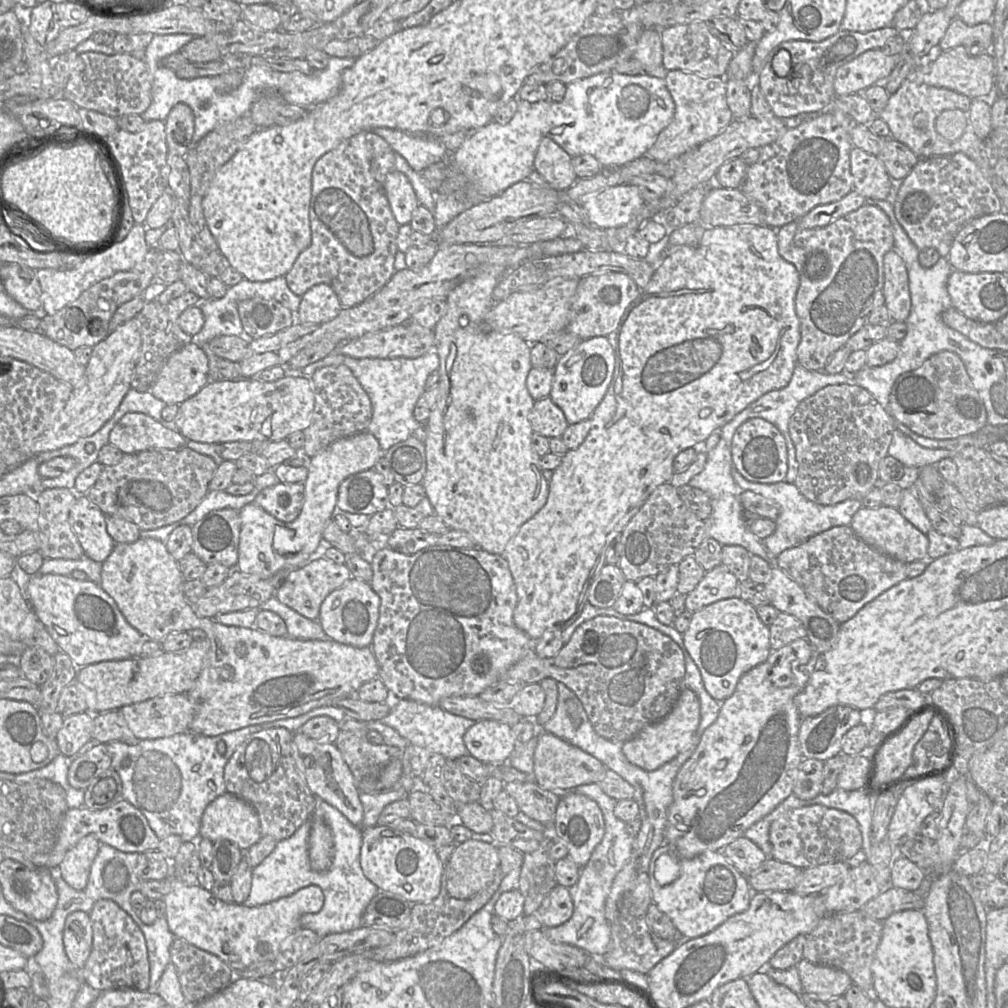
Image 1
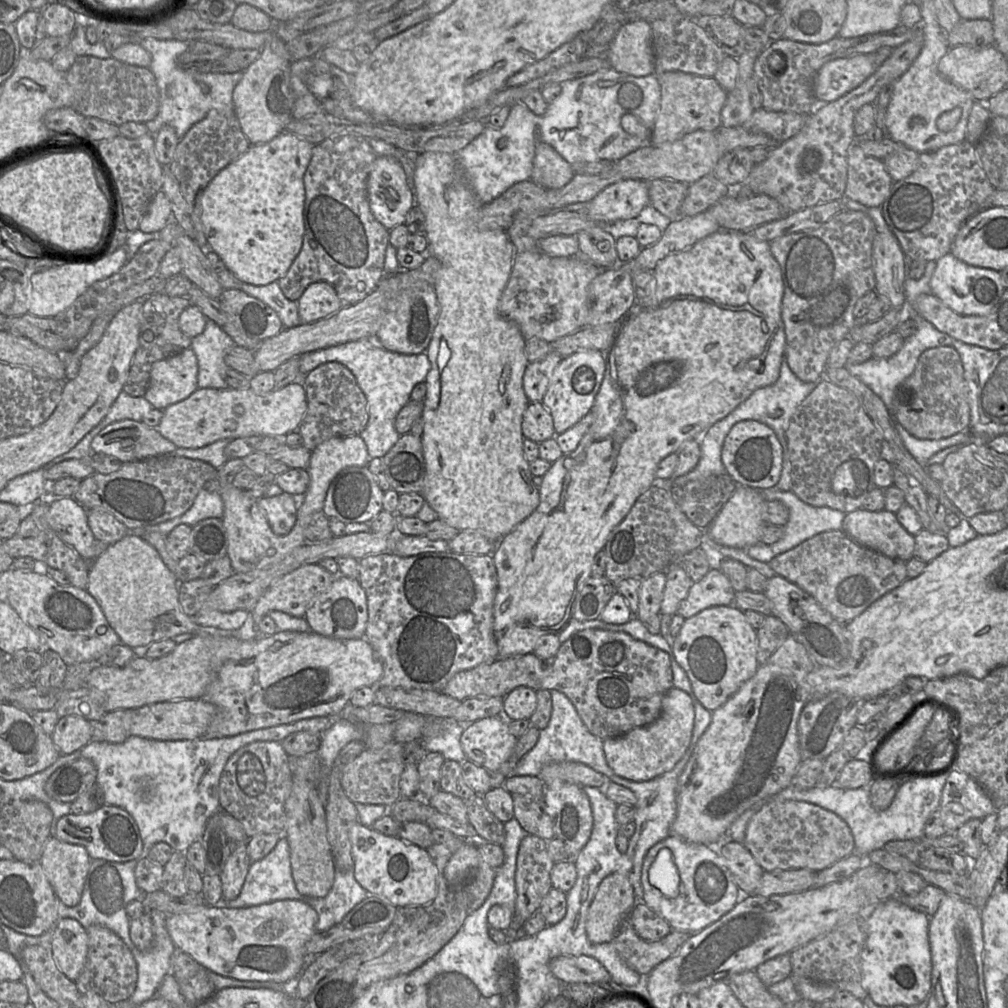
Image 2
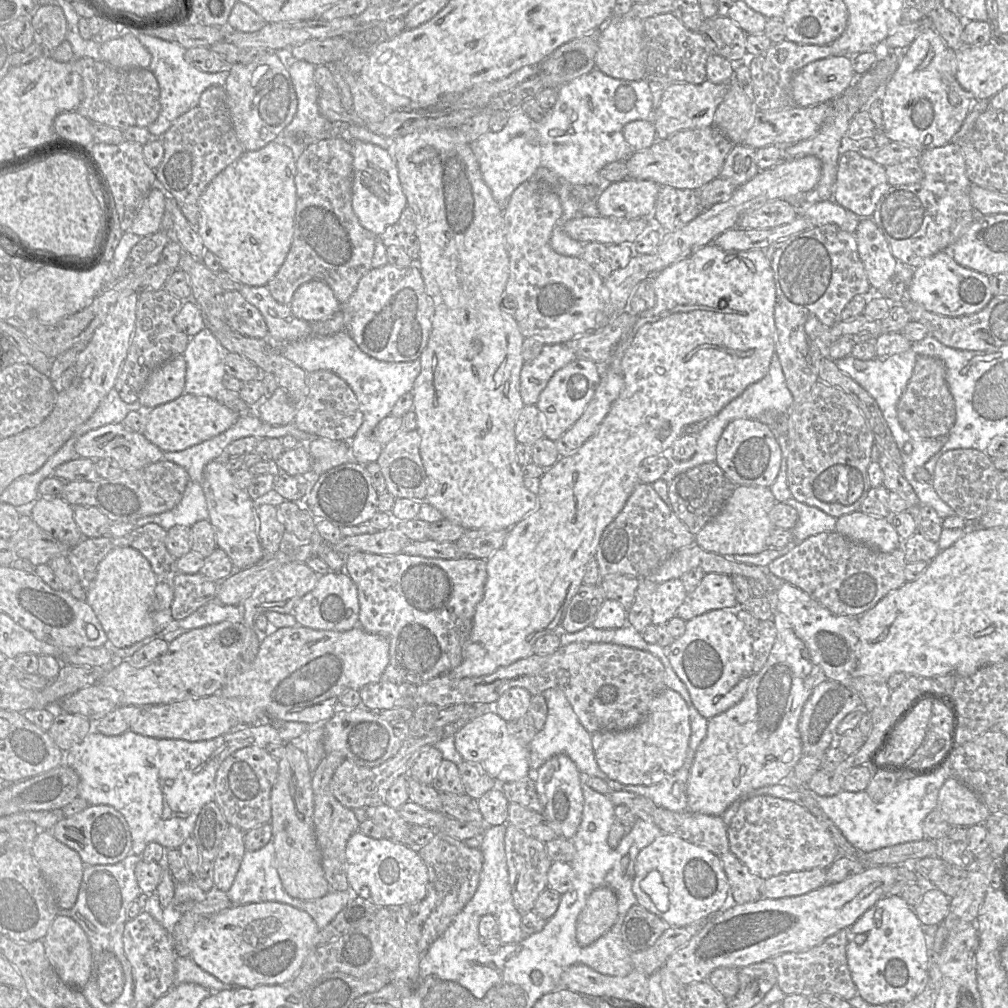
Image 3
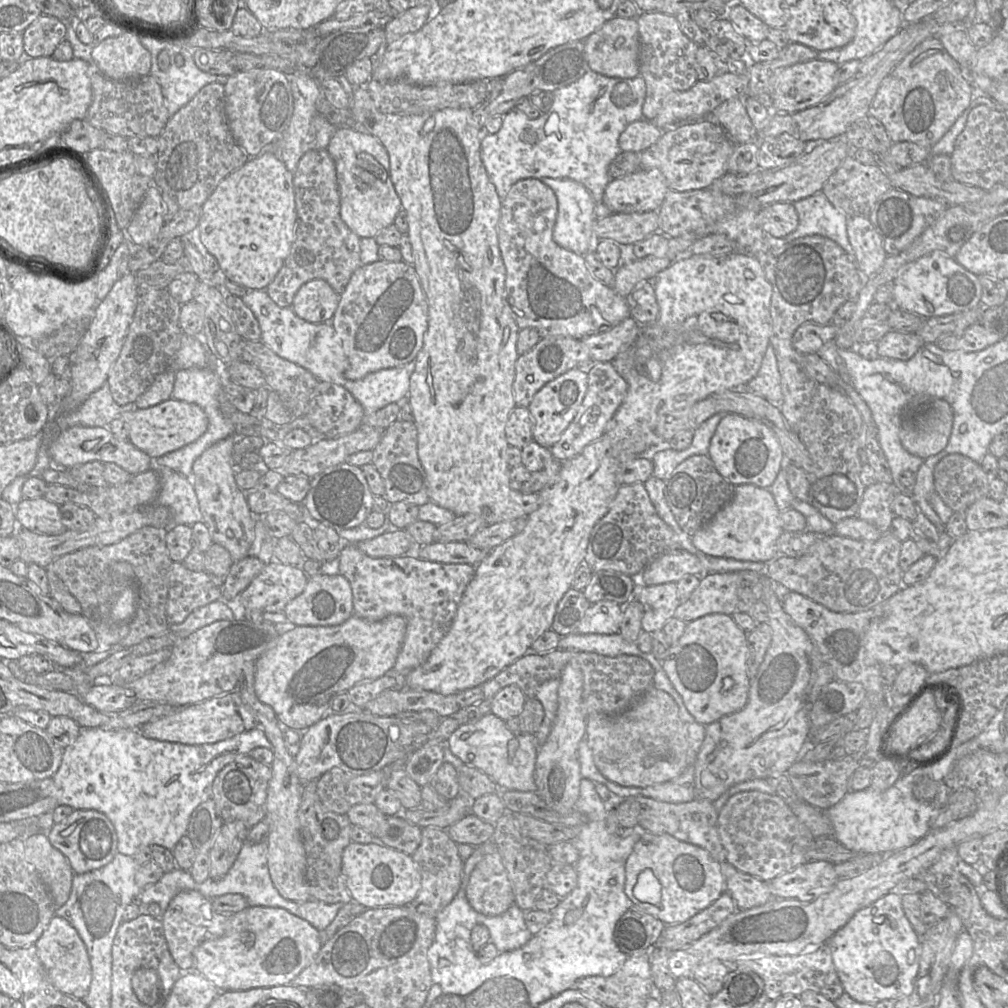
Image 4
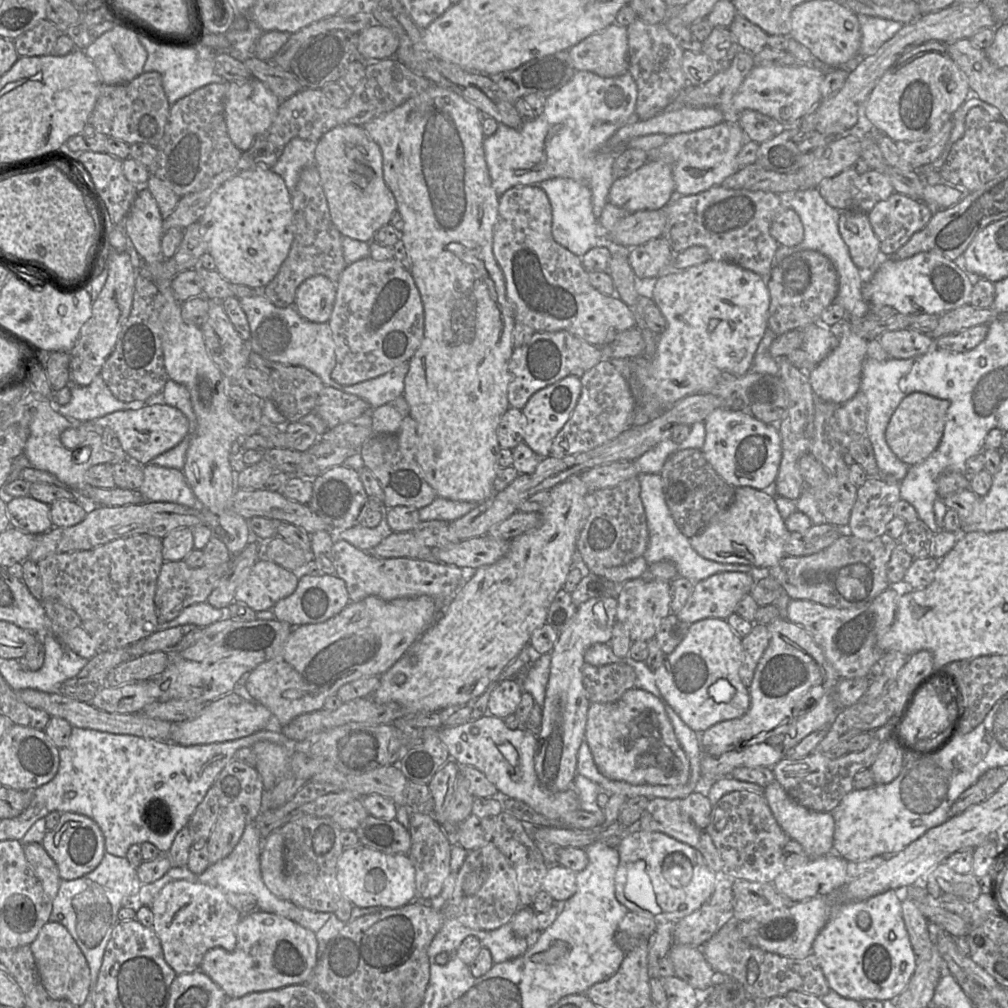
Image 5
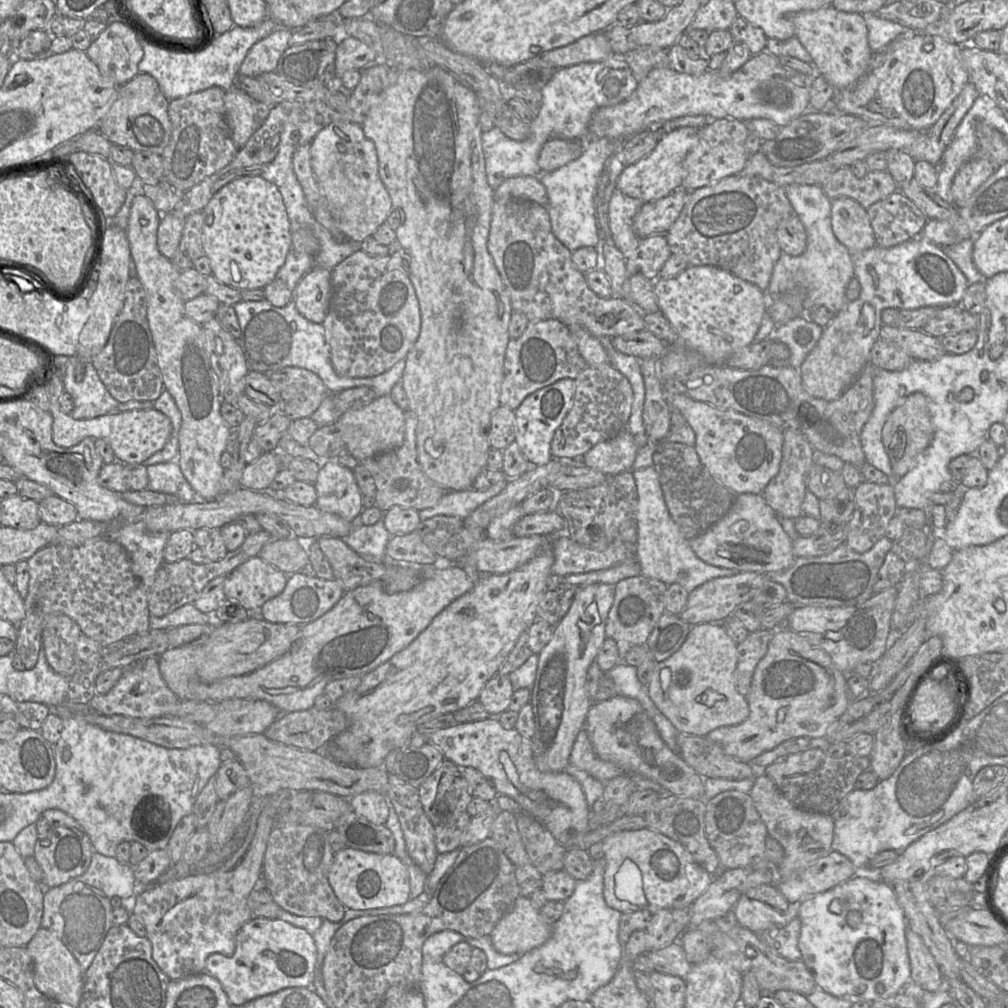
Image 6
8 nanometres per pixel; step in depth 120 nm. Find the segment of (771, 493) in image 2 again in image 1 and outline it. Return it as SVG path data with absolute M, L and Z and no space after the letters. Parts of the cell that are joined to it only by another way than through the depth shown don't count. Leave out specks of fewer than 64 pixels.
M733 464L732 476L743 491L760 494L778 505L779 515L775 520L776 529L769 537L761 540L775 557L784 550L800 545L809 538L830 528L850 525L853 515L862 507L862 501L856 499L849 499L834 505L817 504L802 495L794 483L787 483L786 481L771 484L751 482L745 479L733 467Z

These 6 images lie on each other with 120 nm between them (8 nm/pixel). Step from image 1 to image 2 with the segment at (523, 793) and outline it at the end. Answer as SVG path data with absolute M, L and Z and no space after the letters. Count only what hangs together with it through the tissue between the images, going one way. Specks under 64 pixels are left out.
M511 794L514 806L514 817L521 827L530 835L546 841L554 838L553 821L546 811L542 800L529 796Z

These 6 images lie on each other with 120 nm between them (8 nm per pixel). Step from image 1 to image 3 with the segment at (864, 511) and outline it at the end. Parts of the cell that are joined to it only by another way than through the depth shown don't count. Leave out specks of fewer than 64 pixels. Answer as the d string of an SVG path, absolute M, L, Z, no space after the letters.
M860 511L837 518L835 531L885 553L902 547L904 542L891 525L889 517L869 516Z

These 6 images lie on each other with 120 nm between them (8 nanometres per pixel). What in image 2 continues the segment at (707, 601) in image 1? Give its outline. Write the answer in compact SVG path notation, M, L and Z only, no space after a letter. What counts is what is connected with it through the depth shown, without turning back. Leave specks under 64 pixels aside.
M713 568L691 586L677 613L686 620L713 606L732 605L735 596L736 591L728 577L720 569Z

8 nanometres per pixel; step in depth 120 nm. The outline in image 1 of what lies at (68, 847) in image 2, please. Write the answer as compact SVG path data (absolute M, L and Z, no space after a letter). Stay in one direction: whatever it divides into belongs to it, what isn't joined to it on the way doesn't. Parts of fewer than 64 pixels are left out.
M88 834L68 850L57 867L63 880L75 890L83 890L88 882L91 865L99 851L100 842Z

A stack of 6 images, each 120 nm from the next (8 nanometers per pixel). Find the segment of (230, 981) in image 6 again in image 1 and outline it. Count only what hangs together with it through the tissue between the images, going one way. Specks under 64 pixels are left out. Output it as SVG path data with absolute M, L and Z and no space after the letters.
M172 867L167 878L170 891L164 897L166 919L175 938L219 957L234 971L274 960L282 943L301 927L302 915L318 913L324 904L323 891L316 885L261 906L247 907L235 902L225 903L199 885L185 885L172 875Z

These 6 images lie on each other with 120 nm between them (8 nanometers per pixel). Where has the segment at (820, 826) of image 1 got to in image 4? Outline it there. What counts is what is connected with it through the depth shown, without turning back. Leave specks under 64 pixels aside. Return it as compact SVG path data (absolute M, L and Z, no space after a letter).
M743 791L731 796L718 812L717 824L726 861L765 882L806 863L806 851L814 840L783 798L760 791Z

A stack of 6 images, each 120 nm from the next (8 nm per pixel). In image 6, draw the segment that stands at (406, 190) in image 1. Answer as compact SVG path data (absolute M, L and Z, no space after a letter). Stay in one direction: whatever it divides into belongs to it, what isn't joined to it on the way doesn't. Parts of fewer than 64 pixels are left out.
M337 121L324 127L311 142L311 167L322 195L338 230L356 243L371 237L384 224L392 211L392 201L380 176L374 143L366 138L362 126L347 121Z

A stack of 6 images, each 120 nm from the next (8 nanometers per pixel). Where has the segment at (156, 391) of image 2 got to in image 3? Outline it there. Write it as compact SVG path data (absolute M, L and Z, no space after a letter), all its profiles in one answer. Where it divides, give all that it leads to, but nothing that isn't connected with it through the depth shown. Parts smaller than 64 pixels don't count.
M179 355L151 372L138 401L144 410L150 410L175 400L185 393L185 380L186 361Z

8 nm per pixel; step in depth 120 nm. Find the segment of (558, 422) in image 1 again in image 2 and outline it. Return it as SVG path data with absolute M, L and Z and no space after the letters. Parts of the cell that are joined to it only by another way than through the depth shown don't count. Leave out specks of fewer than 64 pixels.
M542 402L529 403L521 424L524 438L541 443L554 438L553 418Z

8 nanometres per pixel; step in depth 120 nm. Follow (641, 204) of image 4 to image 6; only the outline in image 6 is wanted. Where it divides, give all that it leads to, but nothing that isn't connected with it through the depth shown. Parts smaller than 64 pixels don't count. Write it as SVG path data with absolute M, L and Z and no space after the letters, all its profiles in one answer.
M681 127L660 137L649 155L623 169L616 181L616 189L645 204L659 200L681 188L684 179L683 161L692 147L696 145L698 133L698 128Z

